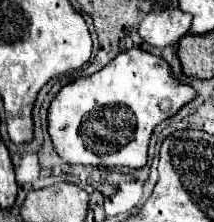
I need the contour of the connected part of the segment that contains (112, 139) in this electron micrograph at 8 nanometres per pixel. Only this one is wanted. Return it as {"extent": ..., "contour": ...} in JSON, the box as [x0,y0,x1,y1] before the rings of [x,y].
{"extent":[49,49,197,169],"contour":[[[141,49],[121,51],[109,65],[91,77],[81,77],[65,85],[51,103],[49,109],[49,135],[53,139],[55,151],[71,165],[101,165],[101,159],[113,151],[123,149],[123,167],[139,169],[147,163],[147,147],[153,129],[173,117],[181,107],[197,97],[197,91],[181,83],[173,73],[169,63],[163,57],[155,57]]]}

